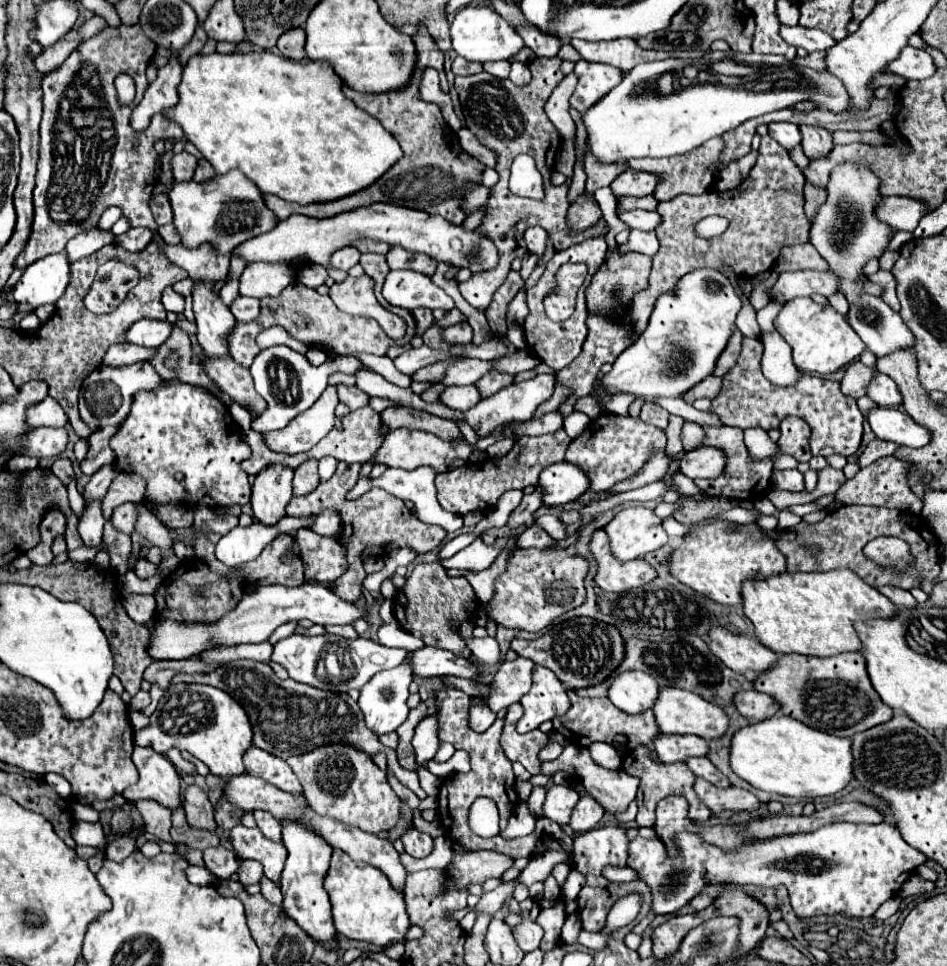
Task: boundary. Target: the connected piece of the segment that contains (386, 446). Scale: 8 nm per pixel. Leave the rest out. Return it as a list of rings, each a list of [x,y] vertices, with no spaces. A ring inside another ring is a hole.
[[[398,428],[386,434],[386,440],[382,442],[380,450],[370,458],[370,462],[382,462],[394,468],[406,468],[406,470],[414,470],[418,466],[432,466],[438,472],[448,472],[456,466],[462,466],[468,462],[472,448],[468,444],[460,444],[460,446],[450,446],[444,440],[436,440],[434,434],[426,434],[426,432],[418,432],[418,430],[406,430],[406,428]]]

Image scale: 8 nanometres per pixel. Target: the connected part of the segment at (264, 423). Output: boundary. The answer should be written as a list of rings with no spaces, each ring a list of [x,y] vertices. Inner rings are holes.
[[[272,346],[272,348],[262,350],[254,358],[250,372],[252,372],[254,384],[256,384],[256,392],[268,402],[268,410],[252,420],[252,430],[262,434],[262,432],[284,428],[294,416],[308,410],[320,398],[320,394],[328,386],[328,378],[334,372],[341,371],[352,375],[361,365],[360,360],[353,356],[333,356],[333,358],[328,358],[322,366],[312,366],[304,354],[300,354],[288,346]],[[280,370],[286,370],[286,384],[280,382]]]

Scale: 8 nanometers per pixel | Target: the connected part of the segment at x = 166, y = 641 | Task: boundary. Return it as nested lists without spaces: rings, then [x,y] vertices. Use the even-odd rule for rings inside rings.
[[[302,584],[296,588],[286,586],[258,586],[256,590],[248,590],[238,602],[238,606],[220,618],[214,624],[180,624],[172,620],[164,620],[158,624],[156,632],[152,632],[148,654],[154,660],[182,660],[190,656],[198,656],[200,652],[216,646],[236,646],[246,642],[264,642],[270,638],[270,634],[286,622],[298,622],[302,618],[314,622],[314,624],[350,624],[356,618],[364,618],[366,614],[350,602],[344,602],[336,598],[328,588],[324,586],[312,586]]]

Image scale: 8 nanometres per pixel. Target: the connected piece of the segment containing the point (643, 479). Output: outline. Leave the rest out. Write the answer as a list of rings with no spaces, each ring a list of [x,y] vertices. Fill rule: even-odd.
[[[654,450],[654,454],[650,454],[650,462],[646,462],[646,466],[642,466],[642,470],[638,470],[638,474],[630,476],[628,480],[624,482],[618,482],[612,492],[626,492],[626,490],[634,490],[634,488],[640,488],[644,484],[650,484],[650,482],[656,482],[660,478],[664,478],[664,474],[668,472],[670,464],[674,462],[676,458],[670,458],[664,450]]]

